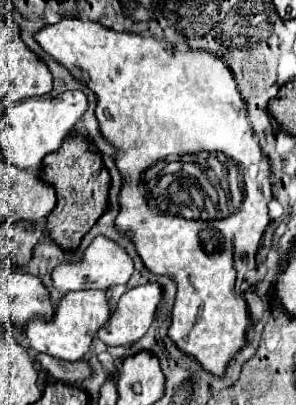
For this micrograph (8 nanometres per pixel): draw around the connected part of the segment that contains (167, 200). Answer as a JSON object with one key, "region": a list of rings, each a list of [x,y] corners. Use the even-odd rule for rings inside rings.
{"region":[[[65,17],[63,21],[41,29],[35,39],[45,53],[65,65],[77,81],[83,81],[97,95],[99,103],[95,113],[99,129],[103,137],[111,145],[115,145],[117,151],[121,147],[121,155],[117,155],[115,159],[123,175],[119,199],[121,213],[117,215],[115,225],[131,235],[137,245],[137,253],[151,273],[171,277],[177,283],[177,299],[173,305],[169,337],[181,351],[193,355],[203,365],[203,369],[211,371],[217,377],[223,377],[229,361],[247,343],[247,327],[251,323],[247,301],[235,293],[235,243],[249,241],[247,257],[255,259],[263,233],[271,223],[267,203],[273,199],[269,179],[271,165],[261,147],[257,143],[251,143],[253,131],[247,119],[247,105],[239,95],[231,69],[227,69],[221,57],[217,57],[217,71],[225,73],[217,73],[215,81],[201,81],[201,59],[199,63],[197,59],[189,59],[171,43],[135,33],[117,33],[97,21],[83,21],[77,17]],[[197,153],[223,153],[235,163],[235,169],[229,169],[227,177],[223,179],[227,181],[227,185],[223,185],[221,179],[213,181],[209,177],[209,171],[205,171],[197,163],[191,163],[191,169],[177,171],[175,181],[183,179],[185,191],[175,189],[175,183],[169,185],[169,179],[173,179],[173,169],[169,169],[171,155]]]}

